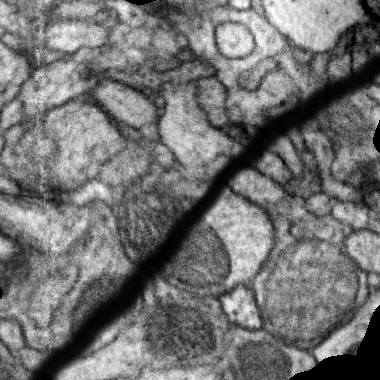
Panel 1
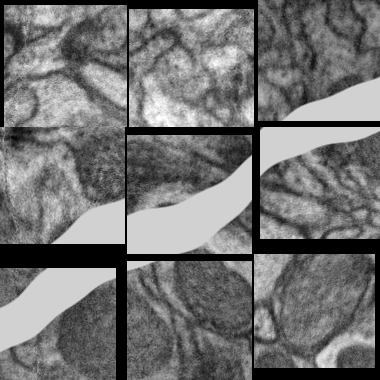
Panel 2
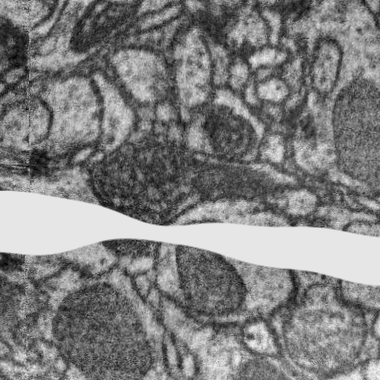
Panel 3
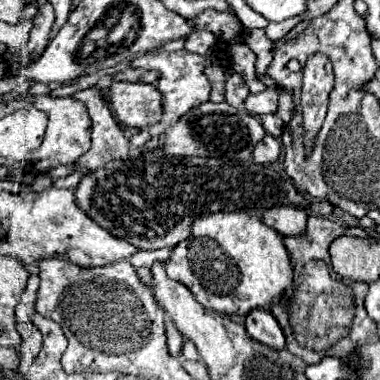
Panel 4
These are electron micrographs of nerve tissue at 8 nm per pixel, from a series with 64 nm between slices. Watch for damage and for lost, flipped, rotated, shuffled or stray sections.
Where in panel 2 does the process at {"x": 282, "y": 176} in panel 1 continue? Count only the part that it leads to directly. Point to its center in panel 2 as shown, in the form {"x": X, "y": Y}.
{"x": 301, "y": 181}

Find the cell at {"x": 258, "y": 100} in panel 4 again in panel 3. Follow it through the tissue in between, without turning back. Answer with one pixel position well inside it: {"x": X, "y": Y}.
{"x": 271, "y": 91}

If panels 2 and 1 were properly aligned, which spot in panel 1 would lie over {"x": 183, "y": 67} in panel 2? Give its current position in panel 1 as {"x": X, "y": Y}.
{"x": 215, "y": 97}

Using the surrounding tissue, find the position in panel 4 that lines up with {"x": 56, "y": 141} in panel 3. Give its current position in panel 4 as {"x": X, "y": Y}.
{"x": 50, "y": 149}

